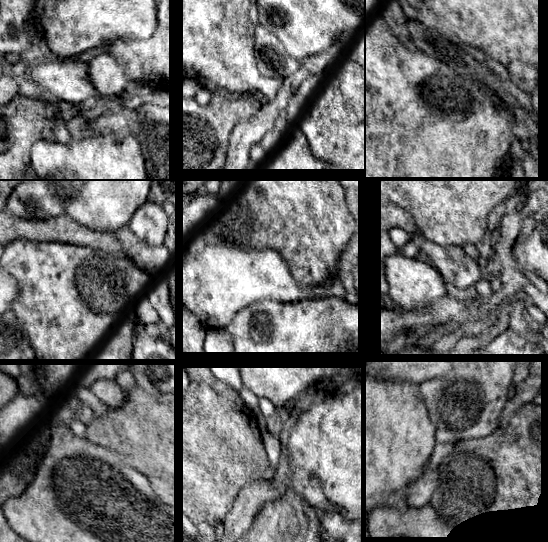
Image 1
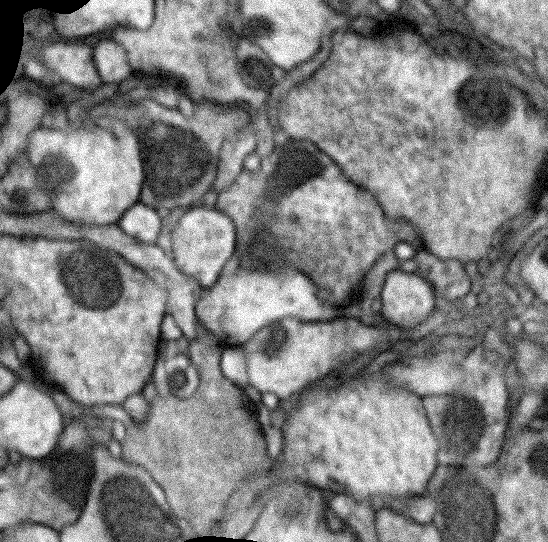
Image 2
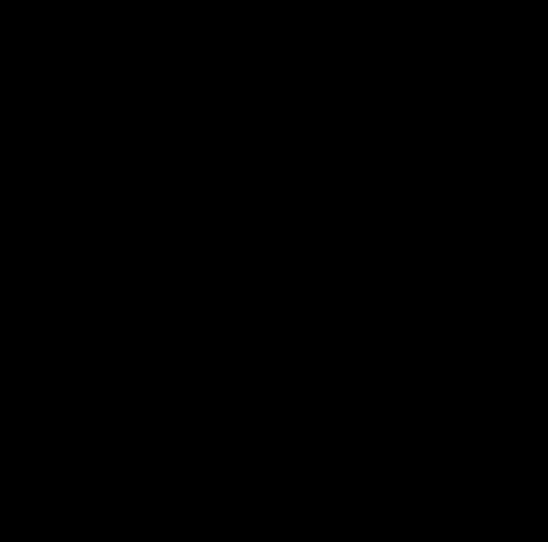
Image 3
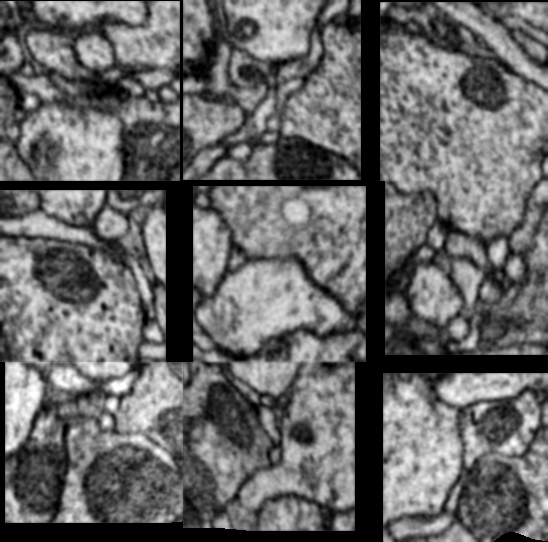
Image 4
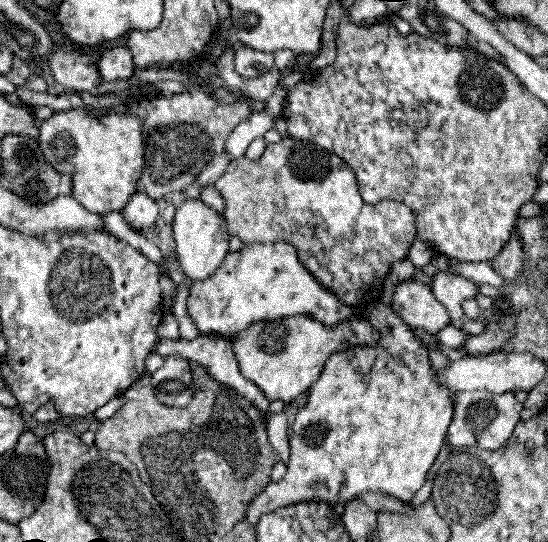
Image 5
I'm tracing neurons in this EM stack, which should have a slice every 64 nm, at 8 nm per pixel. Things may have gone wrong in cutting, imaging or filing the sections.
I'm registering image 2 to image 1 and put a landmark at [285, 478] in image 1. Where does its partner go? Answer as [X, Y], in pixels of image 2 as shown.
[285, 464]

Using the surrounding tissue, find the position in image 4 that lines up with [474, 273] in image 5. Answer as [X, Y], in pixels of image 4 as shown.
[489, 248]

